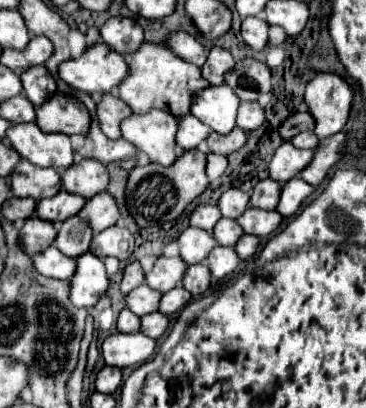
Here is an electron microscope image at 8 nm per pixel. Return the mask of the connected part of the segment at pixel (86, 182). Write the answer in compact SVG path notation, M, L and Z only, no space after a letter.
M82 160L66 170L62 176L62 188L88 200L100 192L106 192L108 180L110 176L104 164L98 164L96 160Z

